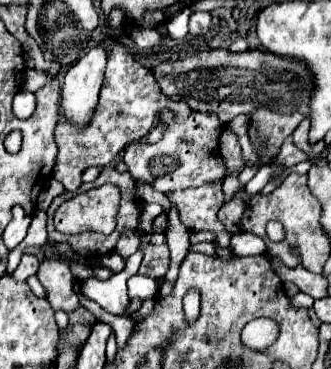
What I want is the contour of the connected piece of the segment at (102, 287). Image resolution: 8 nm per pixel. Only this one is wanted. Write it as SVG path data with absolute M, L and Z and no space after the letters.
M135 252L133 256L127 258L125 268L121 272L117 272L115 276L111 276L109 280L99 280L95 276L85 278L79 282L79 290L81 296L97 302L103 310L111 312L111 314L125 314L125 310L129 308L129 296L127 296L127 280L131 278L131 274L137 274L139 264L141 264L141 252Z

